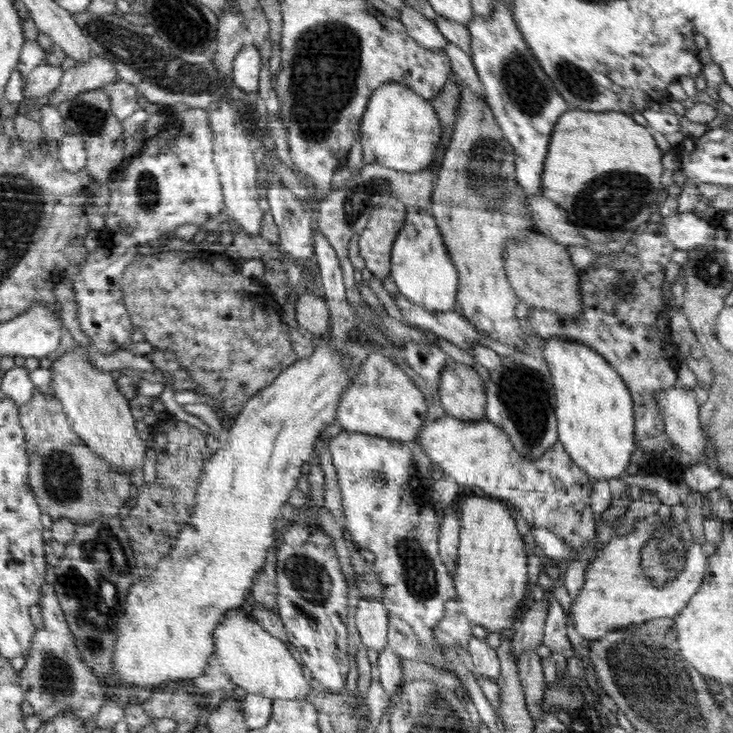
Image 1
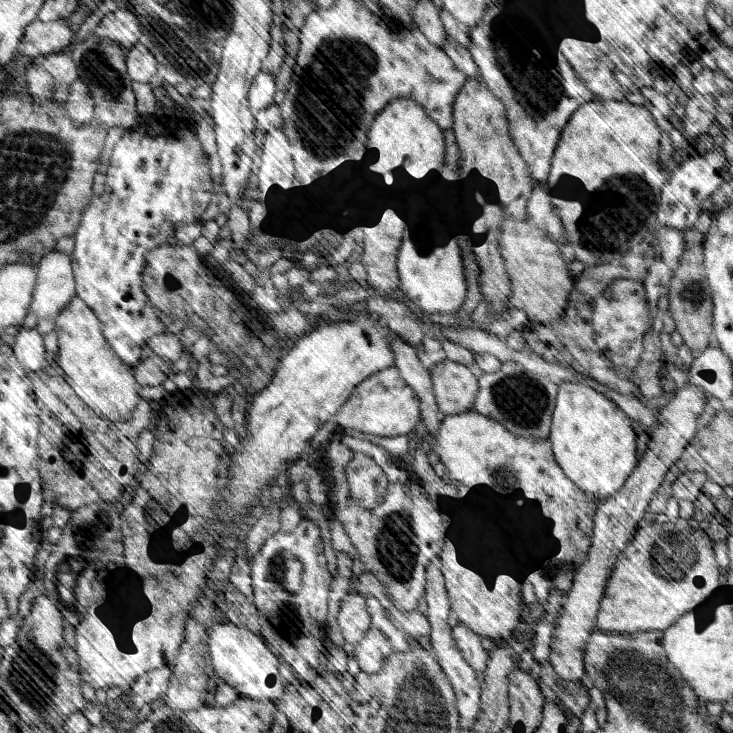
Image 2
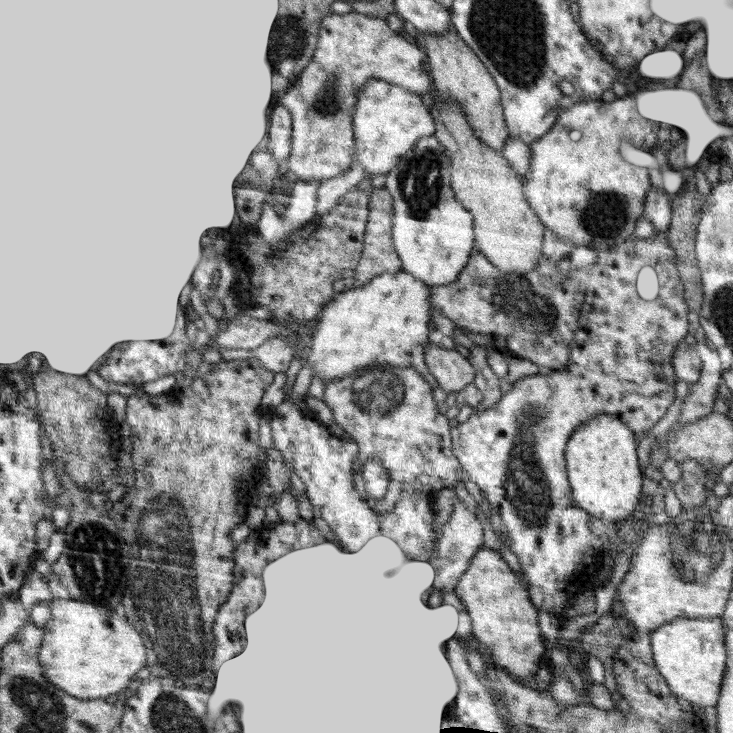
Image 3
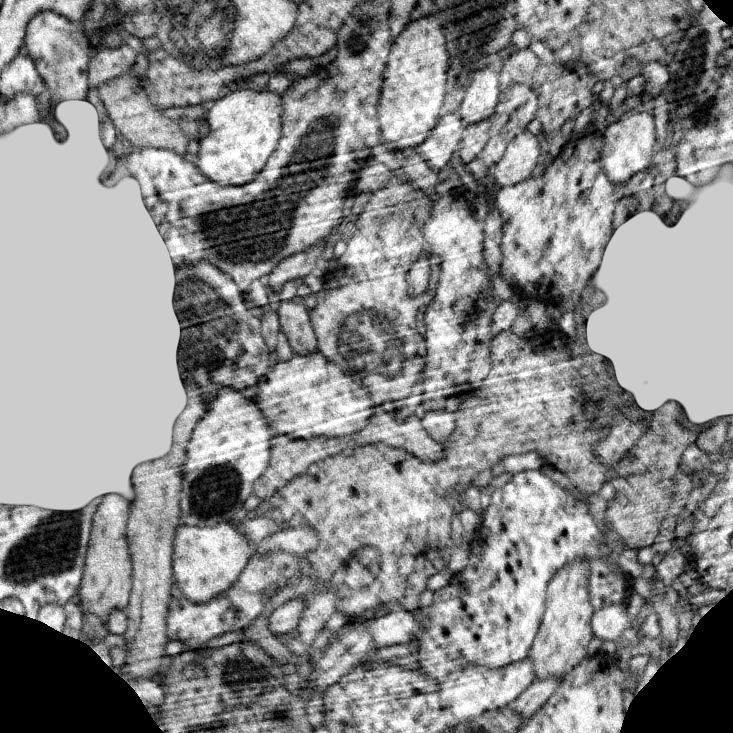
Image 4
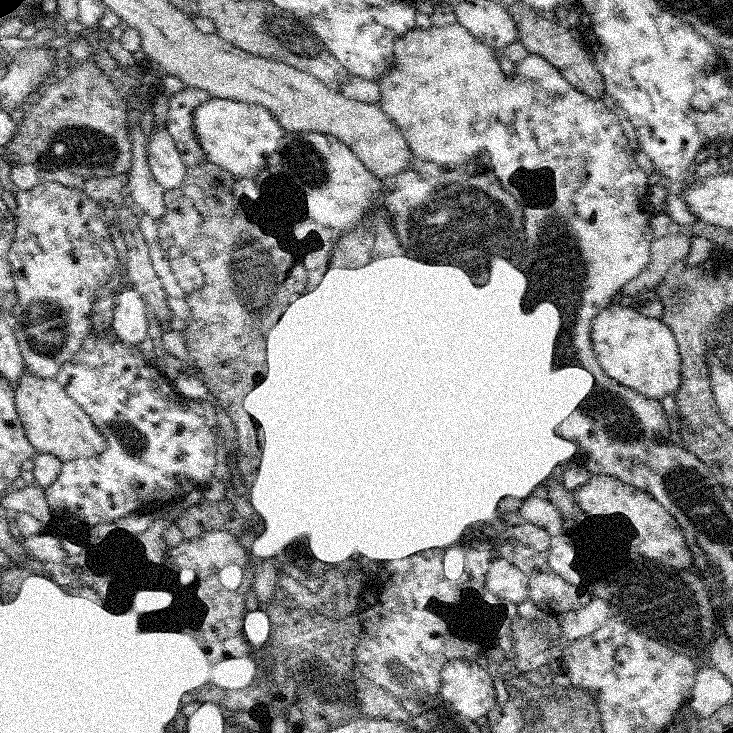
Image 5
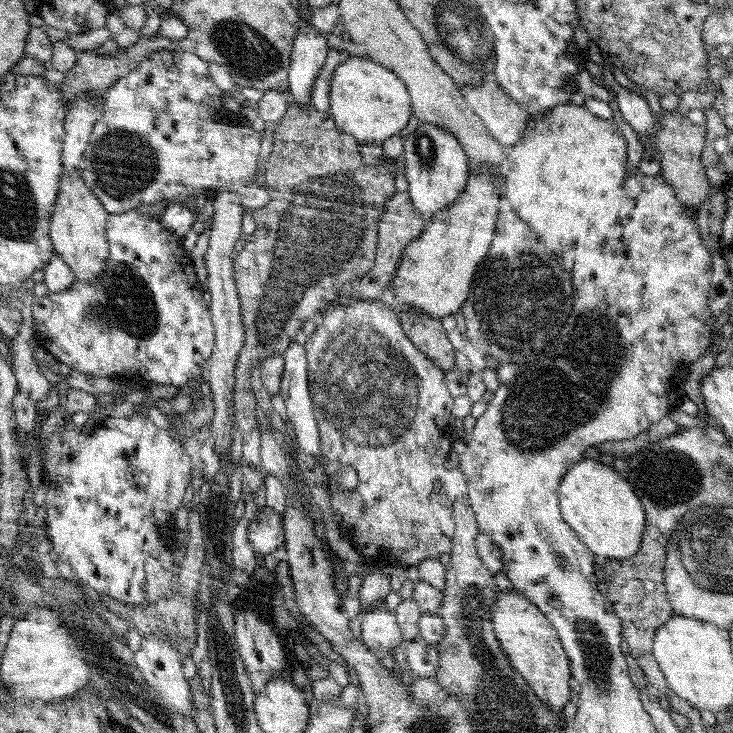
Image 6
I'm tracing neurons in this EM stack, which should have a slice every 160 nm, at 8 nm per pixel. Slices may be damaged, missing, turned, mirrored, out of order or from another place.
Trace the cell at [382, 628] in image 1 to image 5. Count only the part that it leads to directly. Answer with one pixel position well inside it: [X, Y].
[508, 582]

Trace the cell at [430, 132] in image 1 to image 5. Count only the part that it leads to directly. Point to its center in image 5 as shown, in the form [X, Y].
[241, 137]

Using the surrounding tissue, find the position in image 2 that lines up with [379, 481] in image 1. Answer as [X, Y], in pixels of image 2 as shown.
[366, 473]

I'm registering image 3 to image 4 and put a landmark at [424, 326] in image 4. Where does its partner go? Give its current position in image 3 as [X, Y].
[343, 440]

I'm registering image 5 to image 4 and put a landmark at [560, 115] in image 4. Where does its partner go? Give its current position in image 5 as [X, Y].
[519, 637]

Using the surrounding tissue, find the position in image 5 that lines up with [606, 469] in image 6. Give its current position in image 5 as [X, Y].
[623, 317]

